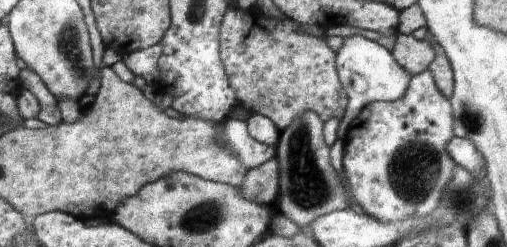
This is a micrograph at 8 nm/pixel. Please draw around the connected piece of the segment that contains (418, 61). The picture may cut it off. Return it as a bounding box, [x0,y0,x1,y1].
[391,33,435,77]

